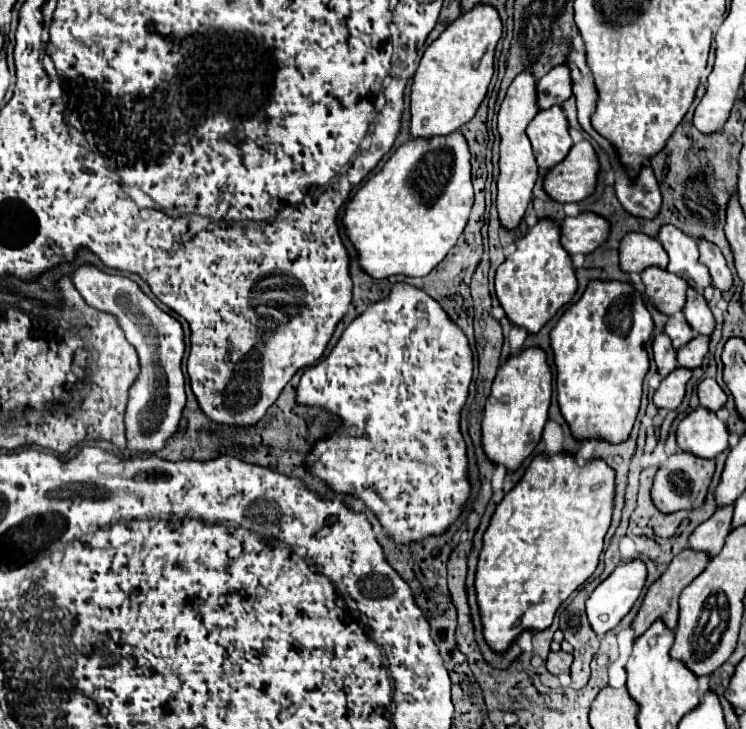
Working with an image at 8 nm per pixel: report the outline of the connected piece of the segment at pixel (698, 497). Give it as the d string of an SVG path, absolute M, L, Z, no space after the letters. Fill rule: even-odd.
M675 453L671 455L657 471L655 481L653 481L653 503L663 511L663 513L673 513L673 511L691 511L699 509L705 505L707 491L711 485L715 473L715 461L711 459L701 459L691 453Z

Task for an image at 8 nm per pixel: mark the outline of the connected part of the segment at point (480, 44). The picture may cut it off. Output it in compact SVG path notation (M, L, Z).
M477 3L477 7L463 13L459 19L455 19L427 47L411 83L411 135L413 137L447 135L451 131L457 131L475 115L477 107L487 95L487 87L493 77L495 47L497 47L497 41L501 39L501 33L503 33L503 23L501 23L497 9L491 3Z

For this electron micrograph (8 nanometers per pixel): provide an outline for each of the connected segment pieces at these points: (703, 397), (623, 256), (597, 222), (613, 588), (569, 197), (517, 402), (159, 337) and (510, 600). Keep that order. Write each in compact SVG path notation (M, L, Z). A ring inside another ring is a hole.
M703 379L699 383L699 401L701 401L701 407L705 407L709 411L719 411L725 405L727 395L717 385L715 379Z
M629 233L619 243L619 265L627 273L641 273L651 265L667 267L667 253L655 237L643 233Z
M591 211L567 217L561 223L561 245L569 255L591 253L601 247L611 233L611 223Z
M633 559L629 563L617 565L613 569L613 573L605 581L601 581L595 587L595 591L591 593L591 597L587 599L587 617L589 617L589 623L591 623L593 631L605 633L605 631L617 627L619 621L629 613L629 609L633 607L633 603L641 595L645 579L647 579L647 567L641 559Z
M589 141L571 147L569 155L545 177L545 191L559 203L583 201L595 191L599 159Z
M527 347L499 365L481 423L483 449L493 463L501 463L515 471L521 461L533 453L547 421L553 391L551 383L551 367L547 363L547 353L541 347Z
M83 263L75 267L71 281L91 307L111 313L119 319L127 341L135 345L139 355L141 375L129 391L129 405L125 411L127 449L139 453L161 451L177 431L181 411L185 407L185 379L181 373L185 335L181 323L159 309L159 305L129 277L109 275L91 263Z
M559 451L555 455L545 455L539 453L533 457L531 465L527 467L527 471L523 473L521 481L503 497L503 501L497 505L497 511L491 519L489 529L483 535L483 549L479 555L479 565L477 565L477 575L475 575L475 589L477 589L477 601L479 601L479 609L481 609L481 617L483 617L483 633L487 643L495 649L495 651L505 651L509 647L509 643L523 631L523 629L547 629L553 621L553 615L557 611L557 607L581 585L585 583L593 571L597 569L599 563L599 555L603 551L603 541L605 535L609 531L611 525L611 515L613 515L613 503L615 503L615 471L605 463L605 459L587 459L585 465L577 465L577 455L567 453L567 451Z

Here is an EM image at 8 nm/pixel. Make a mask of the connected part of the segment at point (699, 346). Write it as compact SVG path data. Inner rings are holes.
M697 335L695 339L691 339L685 347L681 347L677 351L677 361L679 365L687 367L687 369L695 369L703 363L703 357L709 351L709 337L707 335Z

